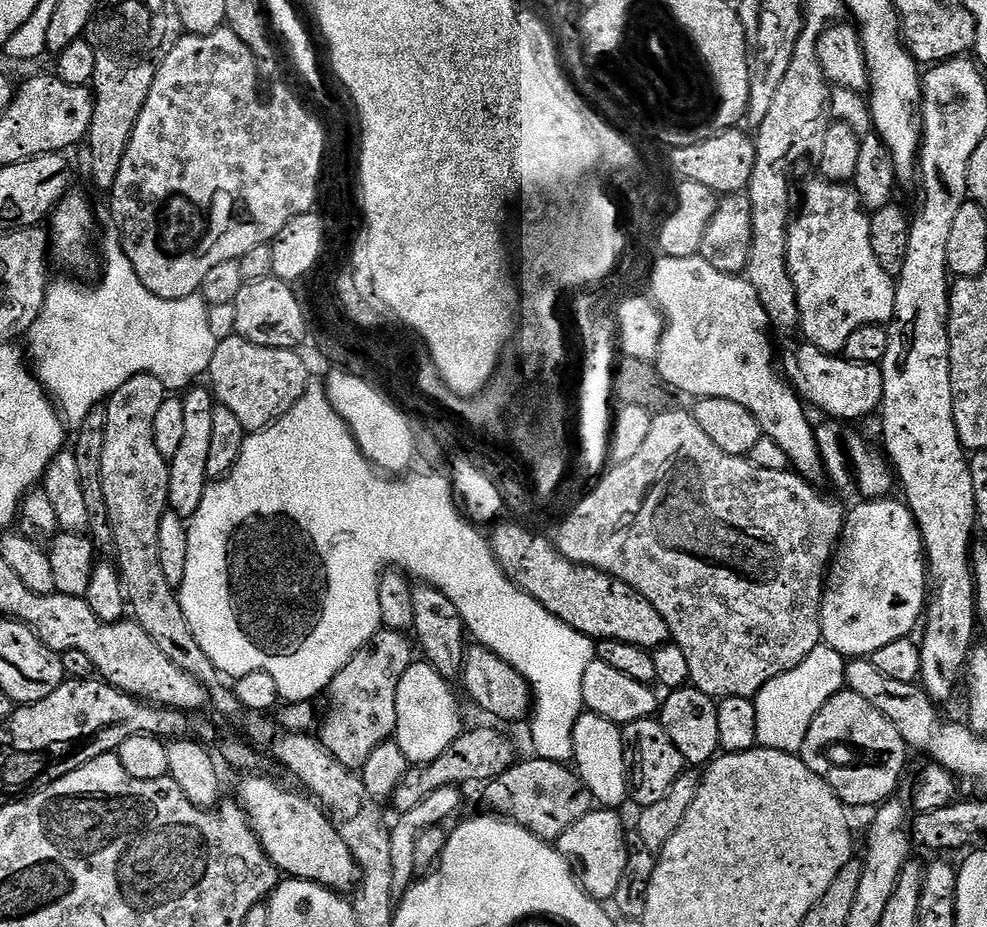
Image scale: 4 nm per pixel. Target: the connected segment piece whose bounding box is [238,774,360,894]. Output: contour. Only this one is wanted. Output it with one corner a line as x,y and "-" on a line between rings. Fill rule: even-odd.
260,775
243,777
238,803
248,815
251,830
259,838
272,865
297,880
309,880
341,894
351,893
359,885
360,867
354,854
350,854
350,846
342,842
325,809
315,799
299,796
283,788
278,781

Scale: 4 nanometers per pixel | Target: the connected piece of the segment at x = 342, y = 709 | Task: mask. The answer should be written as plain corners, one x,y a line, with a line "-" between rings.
387,630
376,632
374,638
370,638
370,642
366,642
366,646
362,646
362,650
358,650
358,654
354,654
354,658
350,658
350,662
346,662
346,666
330,682
326,693
326,699
328,699
328,717
325,720
323,717
322,723
319,725
318,739
320,745
334,758
338,758
338,762
342,766
353,770
363,770
366,766
366,758
370,758
370,754
374,754
374,750
378,750
378,746
382,746
386,741
395,737
396,723
398,722
398,682
402,682
402,674
406,674
408,667
414,663
414,656
412,656
414,644
411,639
409,639
410,641
408,639
409,637
402,632
389,632

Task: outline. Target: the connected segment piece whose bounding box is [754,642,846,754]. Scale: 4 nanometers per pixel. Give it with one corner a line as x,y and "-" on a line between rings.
821,642
794,670
786,670
786,674
778,674
778,678
770,678
766,686
756,695
756,713
758,714
757,745
770,750
782,750
793,754
799,753
802,742
806,742
806,730
810,730
810,722
834,698
834,694
845,691
844,669
846,658
829,644

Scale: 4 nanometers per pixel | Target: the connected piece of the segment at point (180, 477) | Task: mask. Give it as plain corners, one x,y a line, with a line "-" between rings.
189,387
182,396
182,411
184,412
184,436
178,445
178,454
170,458
168,473
170,486
168,487
168,507
179,516
190,518
202,506
202,494
206,494
210,477
206,470
206,458
210,458
210,441
212,437
214,410
218,401
212,394
211,387

